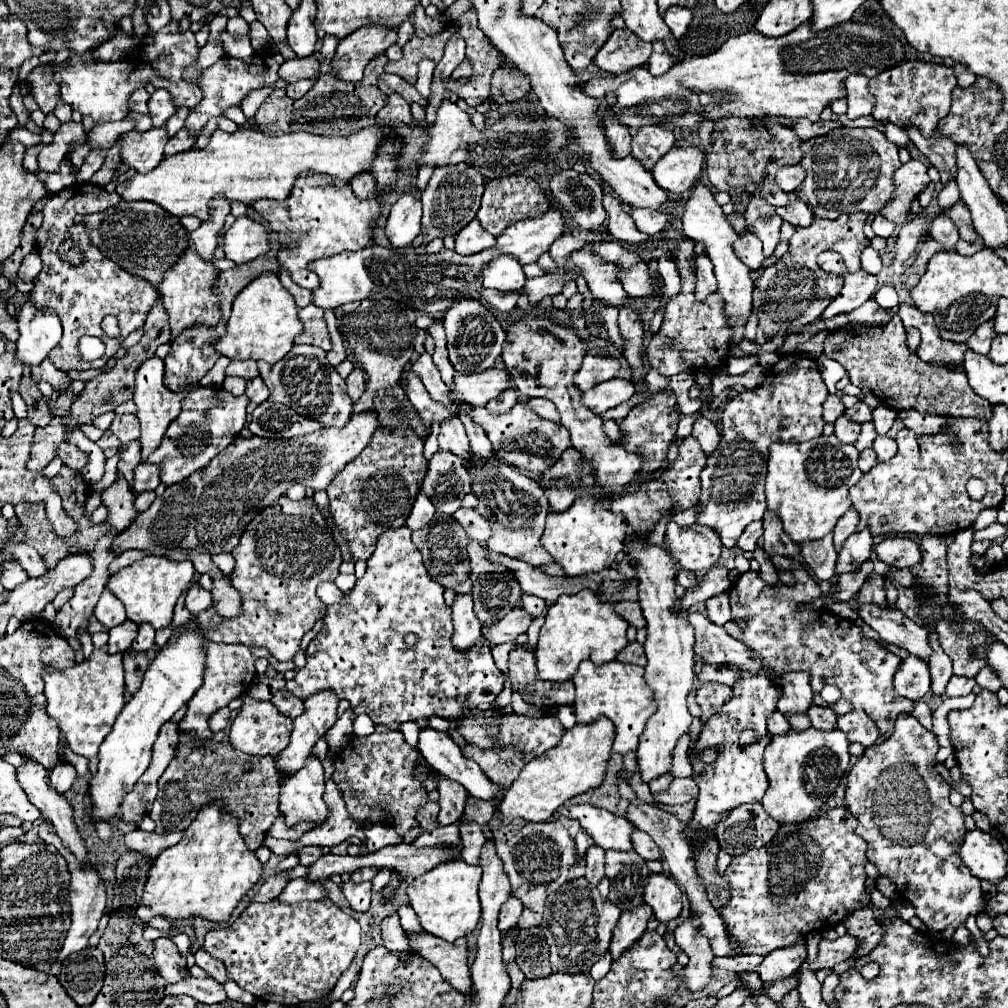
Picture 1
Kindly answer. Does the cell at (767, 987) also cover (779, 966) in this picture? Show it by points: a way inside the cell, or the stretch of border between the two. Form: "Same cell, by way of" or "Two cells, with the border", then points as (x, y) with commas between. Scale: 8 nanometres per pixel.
Two cells, with the border (761, 981), (783, 980), (784, 978), (792, 976), (794, 972), (799, 971)

